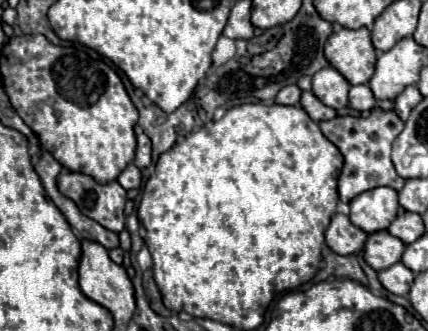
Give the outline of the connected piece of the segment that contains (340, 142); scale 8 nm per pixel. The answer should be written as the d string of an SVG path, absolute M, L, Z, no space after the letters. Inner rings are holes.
M375 108L369 118L353 118L353 116L337 116L333 120L319 122L321 132L329 142L333 142L343 158L343 170L339 174L339 198L341 202L349 204L353 198L359 194L379 188L379 186L389 186L395 192L399 192L405 184L405 180L395 172L395 166L391 162L391 146L393 140L401 134L403 122L395 112L385 112L381 108Z

